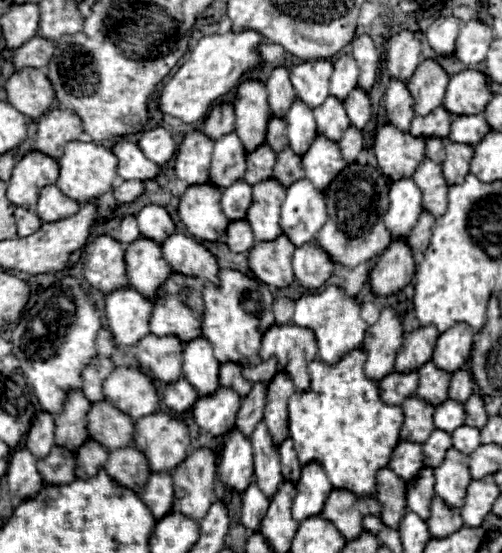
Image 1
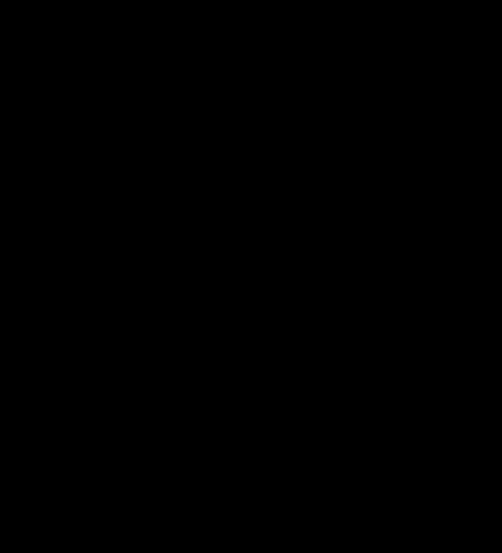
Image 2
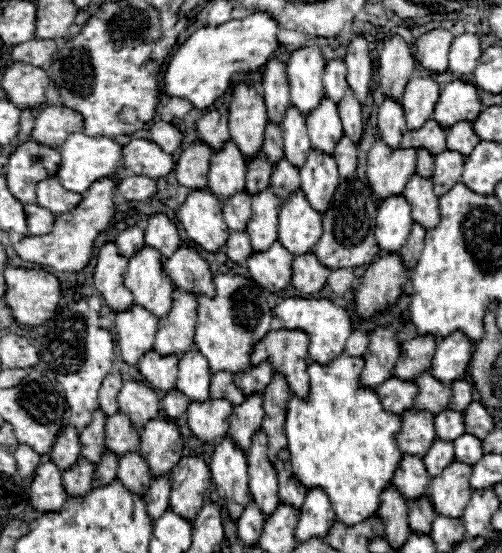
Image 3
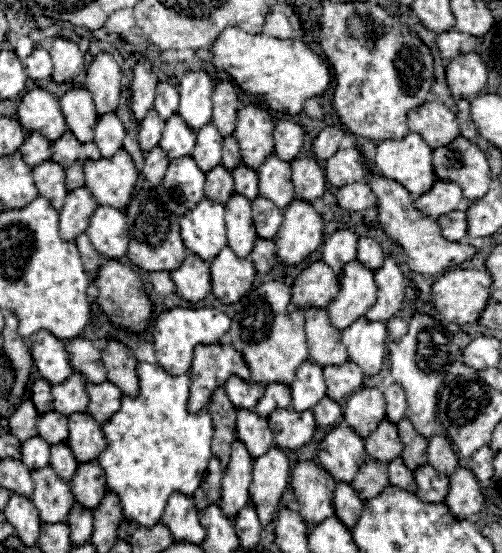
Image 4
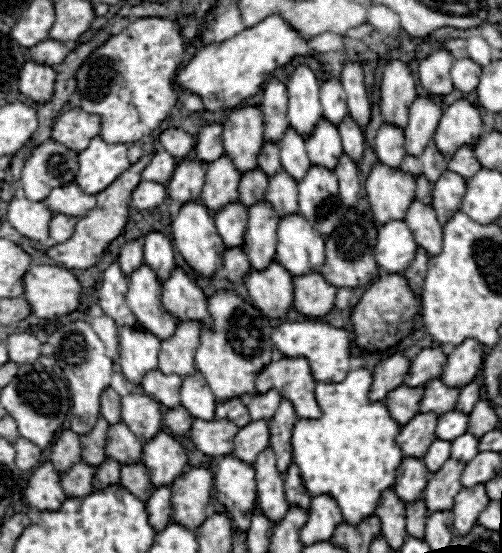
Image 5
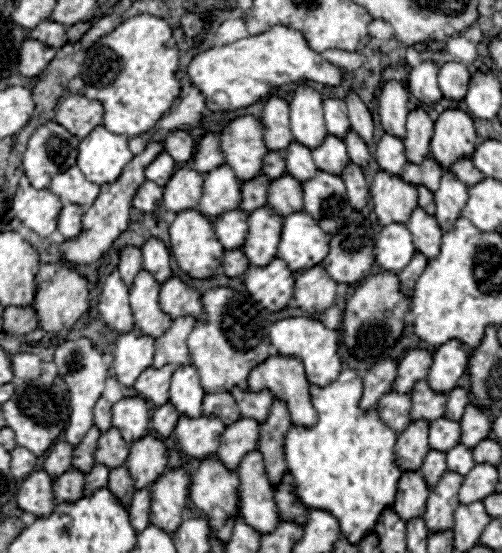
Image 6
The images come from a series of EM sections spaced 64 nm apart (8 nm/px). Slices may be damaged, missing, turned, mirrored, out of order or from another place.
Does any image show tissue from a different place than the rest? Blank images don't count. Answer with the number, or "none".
none

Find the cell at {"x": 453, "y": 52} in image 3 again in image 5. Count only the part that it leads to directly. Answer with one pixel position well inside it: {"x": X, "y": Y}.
{"x": 465, "y": 74}

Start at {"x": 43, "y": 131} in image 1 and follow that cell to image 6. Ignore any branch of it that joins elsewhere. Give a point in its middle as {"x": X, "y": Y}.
{"x": 76, "y": 115}

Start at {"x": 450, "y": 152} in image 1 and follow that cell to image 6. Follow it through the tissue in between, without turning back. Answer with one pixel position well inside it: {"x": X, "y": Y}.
{"x": 449, "y": 199}

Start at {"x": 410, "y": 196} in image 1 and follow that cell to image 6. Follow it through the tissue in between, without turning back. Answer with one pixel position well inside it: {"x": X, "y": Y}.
{"x": 394, "y": 248}

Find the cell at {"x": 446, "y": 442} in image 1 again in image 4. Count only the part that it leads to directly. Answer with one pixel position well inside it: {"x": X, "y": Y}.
{"x": 63, "y": 460}

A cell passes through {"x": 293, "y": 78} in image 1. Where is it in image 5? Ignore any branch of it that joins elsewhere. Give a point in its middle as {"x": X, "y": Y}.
{"x": 303, "y": 88}

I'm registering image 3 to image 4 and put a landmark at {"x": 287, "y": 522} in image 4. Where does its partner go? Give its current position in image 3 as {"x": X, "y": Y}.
{"x": 212, "y": 525}

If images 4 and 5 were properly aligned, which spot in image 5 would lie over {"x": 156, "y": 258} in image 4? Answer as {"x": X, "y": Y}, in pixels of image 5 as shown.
{"x": 350, "y": 268}

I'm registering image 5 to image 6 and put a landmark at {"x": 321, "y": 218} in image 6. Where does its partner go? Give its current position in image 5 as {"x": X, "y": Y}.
{"x": 316, "y": 229}

